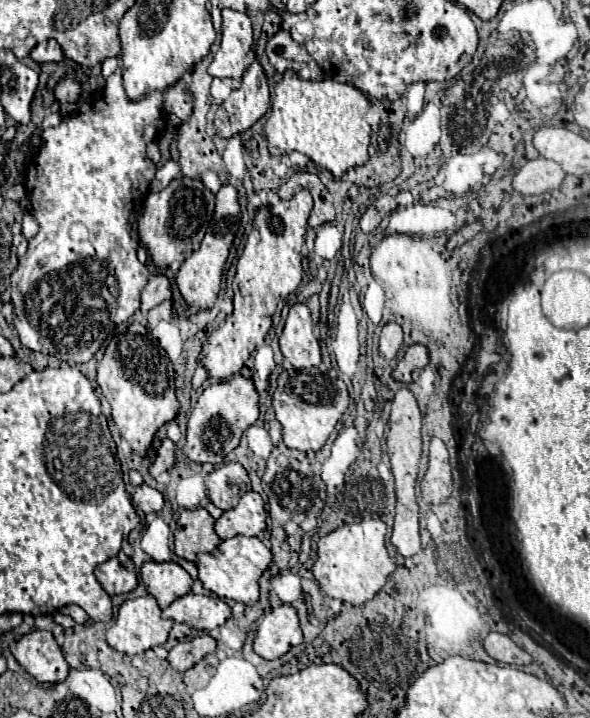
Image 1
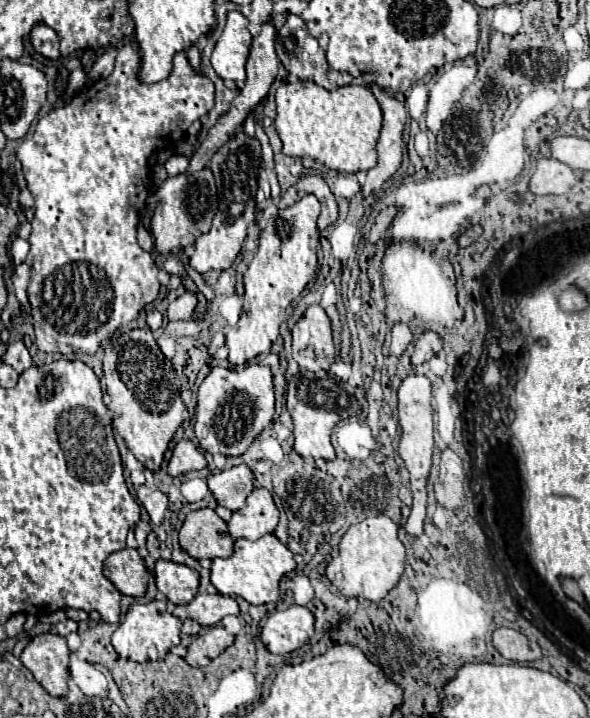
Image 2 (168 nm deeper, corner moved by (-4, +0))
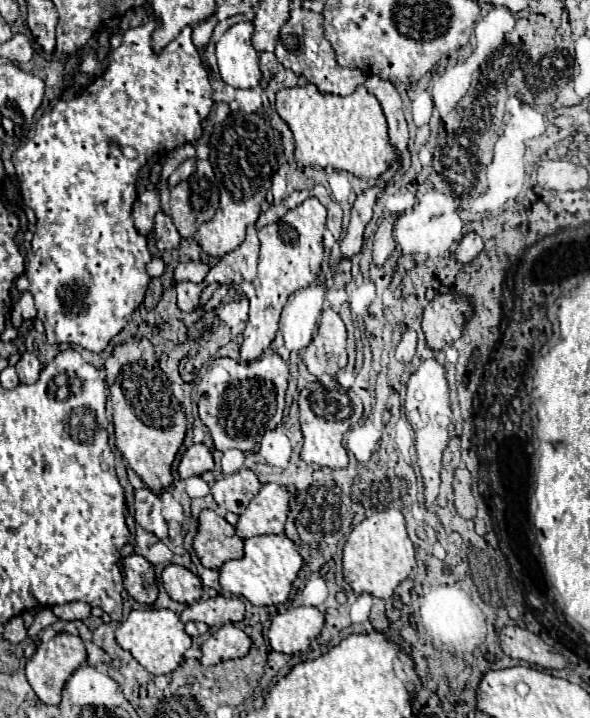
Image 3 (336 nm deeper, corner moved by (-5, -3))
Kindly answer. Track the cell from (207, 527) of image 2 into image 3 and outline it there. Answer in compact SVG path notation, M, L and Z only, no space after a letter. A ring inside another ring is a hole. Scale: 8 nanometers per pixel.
M213 510L199 514L199 530L193 548L201 564L213 570L219 570L231 558L243 556L243 540L235 534L235 526Z

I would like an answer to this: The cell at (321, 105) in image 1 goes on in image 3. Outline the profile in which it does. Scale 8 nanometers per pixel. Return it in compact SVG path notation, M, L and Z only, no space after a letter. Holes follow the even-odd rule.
M315 84L285 88L277 92L277 112L295 134L299 166L333 166L359 178L379 178L397 160L397 150L389 144L381 104L365 86L349 96L321 94Z

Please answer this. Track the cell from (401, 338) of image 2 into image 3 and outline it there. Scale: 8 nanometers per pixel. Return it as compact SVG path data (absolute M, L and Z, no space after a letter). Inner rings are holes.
M407 330L395 350L395 358L403 364L409 364L415 356L415 350L417 350L417 334L415 334L415 330Z

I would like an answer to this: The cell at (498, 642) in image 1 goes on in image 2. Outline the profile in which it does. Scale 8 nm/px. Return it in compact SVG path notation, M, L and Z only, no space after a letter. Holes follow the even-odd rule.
M496 629L492 637L494 649L508 661L536 661L542 657L542 651L538 645L534 649L530 647L530 641L514 629Z

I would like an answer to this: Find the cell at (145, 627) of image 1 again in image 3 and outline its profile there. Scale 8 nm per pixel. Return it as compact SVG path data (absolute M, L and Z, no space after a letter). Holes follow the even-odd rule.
M155 608L131 610L131 614L119 624L115 638L117 644L123 650L129 650L145 670L157 676L177 670L183 662L185 650L191 646L191 636L185 632L185 624L179 620L179 616L171 610L155 610Z

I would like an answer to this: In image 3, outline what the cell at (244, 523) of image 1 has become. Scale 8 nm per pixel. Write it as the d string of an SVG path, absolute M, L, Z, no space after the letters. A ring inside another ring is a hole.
M263 484L247 510L239 516L237 536L247 540L261 534L281 534L289 510L289 492L279 484Z

